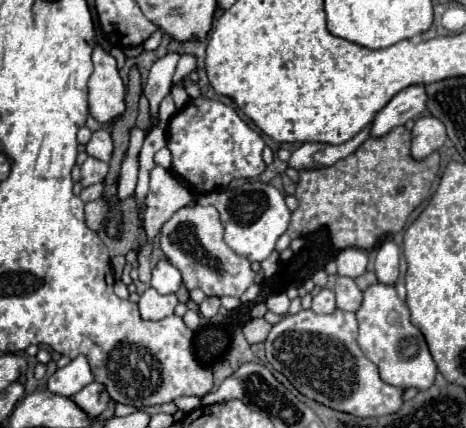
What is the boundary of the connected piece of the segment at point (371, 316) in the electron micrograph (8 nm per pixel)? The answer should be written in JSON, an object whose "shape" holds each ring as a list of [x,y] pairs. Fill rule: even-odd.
{"shape":[[[372,284],[364,290],[364,302],[356,312],[360,334],[358,344],[362,352],[380,368],[386,384],[400,388],[430,388],[436,376],[436,364],[428,352],[422,332],[410,322],[408,306],[398,298],[396,288],[390,284]],[[396,350],[396,352],[394,352]]]}

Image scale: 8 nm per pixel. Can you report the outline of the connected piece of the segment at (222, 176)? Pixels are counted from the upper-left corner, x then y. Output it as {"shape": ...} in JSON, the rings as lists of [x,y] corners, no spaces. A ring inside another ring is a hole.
{"shape":[[[194,98],[184,110],[174,114],[168,126],[168,144],[172,152],[172,172],[200,192],[212,192],[236,178],[260,176],[266,170],[262,162],[262,136],[252,130],[230,106],[218,100]]]}

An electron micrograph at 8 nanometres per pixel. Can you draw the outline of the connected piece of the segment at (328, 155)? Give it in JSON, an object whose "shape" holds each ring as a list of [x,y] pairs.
{"shape":[[[370,124],[360,130],[352,140],[344,144],[324,144],[324,142],[306,142],[302,144],[288,160],[288,166],[302,170],[302,168],[322,168],[322,166],[332,166],[340,158],[350,156],[364,140],[370,138]]]}

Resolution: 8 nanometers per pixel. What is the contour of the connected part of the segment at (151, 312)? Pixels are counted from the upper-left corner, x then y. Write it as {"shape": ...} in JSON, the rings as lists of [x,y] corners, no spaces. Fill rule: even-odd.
{"shape":[[[148,288],[138,300],[140,316],[144,320],[162,320],[174,312],[176,304],[178,304],[176,294],[160,294],[154,288]]]}

